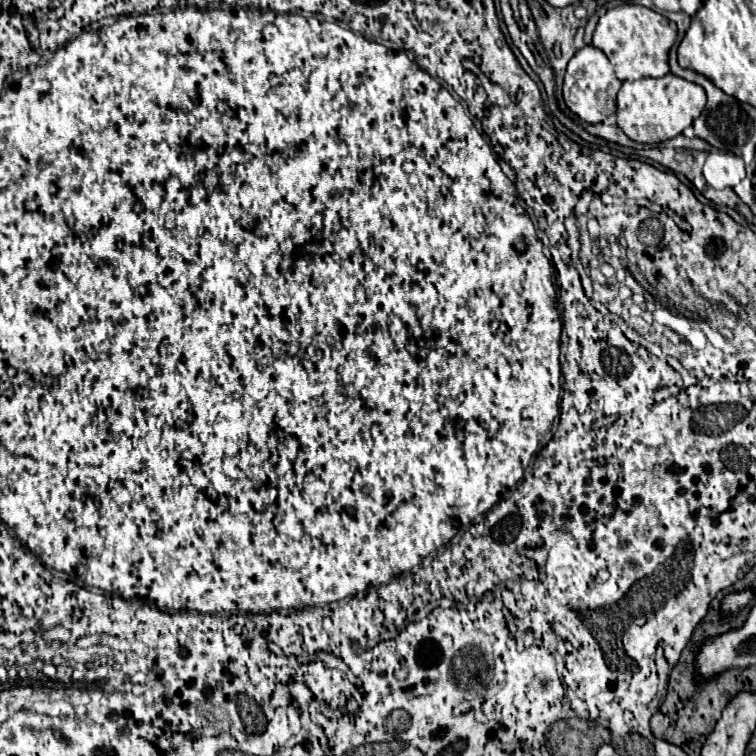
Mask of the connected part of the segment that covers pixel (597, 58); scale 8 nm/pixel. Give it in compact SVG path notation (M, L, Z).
M586 45L584 49L576 51L576 55L570 59L566 75L564 75L564 103L566 107L576 113L586 123L602 123L608 115L616 111L616 93L620 89L620 81L614 75L614 65L608 61L608 57L592 47Z

